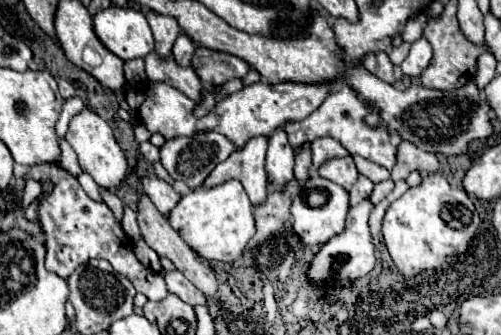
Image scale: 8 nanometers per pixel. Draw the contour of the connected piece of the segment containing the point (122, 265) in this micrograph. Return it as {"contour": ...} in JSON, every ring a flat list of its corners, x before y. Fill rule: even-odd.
{"contour":[[38,164,32,166,24,180,36,182,52,182,52,192,38,202,38,222,42,234,46,238,46,270,58,274,60,278,70,278,70,274,88,260,102,258,112,264,112,268,124,274,136,288,136,292,144,294,148,300,162,300,168,294,166,282,160,274,152,274,146,266,142,266,134,254,132,240,124,234,120,222,112,214,112,210,104,202,96,202,88,198,78,180,62,170,58,164]]}

